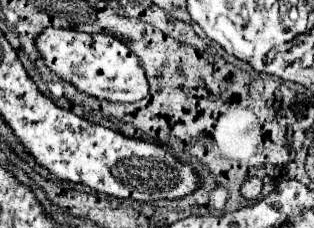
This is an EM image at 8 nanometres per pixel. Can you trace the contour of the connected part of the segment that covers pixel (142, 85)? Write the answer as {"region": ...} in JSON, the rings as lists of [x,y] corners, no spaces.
{"region":[[[50,27],[44,29],[44,33],[36,39],[36,47],[40,49],[48,67],[64,81],[70,81],[78,91],[84,91],[98,99],[120,103],[136,103],[148,95],[150,85],[138,55],[132,53],[122,41],[118,41],[112,35],[90,35],[72,29]]]}

